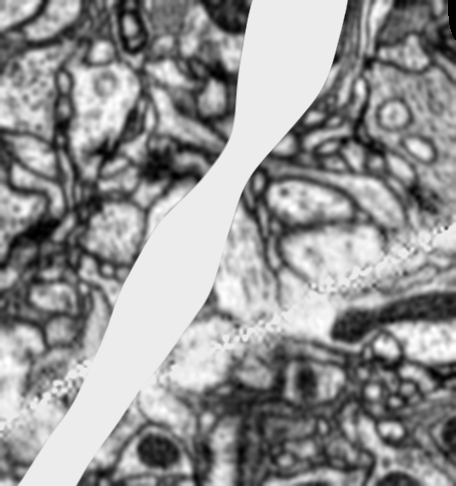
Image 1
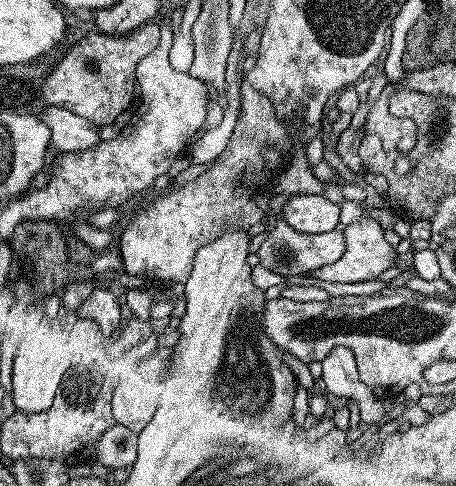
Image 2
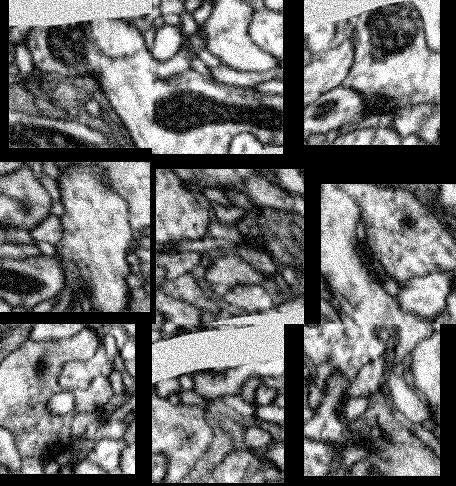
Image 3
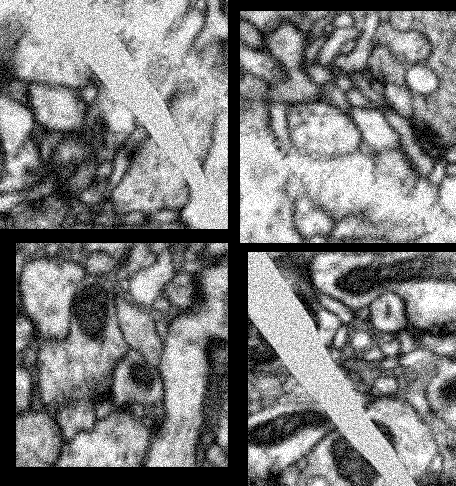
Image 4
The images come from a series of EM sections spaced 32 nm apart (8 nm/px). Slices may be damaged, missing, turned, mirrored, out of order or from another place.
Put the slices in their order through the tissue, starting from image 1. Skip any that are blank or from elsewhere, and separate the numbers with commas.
1, 4, 3, 2

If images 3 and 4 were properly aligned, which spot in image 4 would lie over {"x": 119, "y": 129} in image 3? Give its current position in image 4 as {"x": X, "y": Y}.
{"x": 213, "y": 402}

